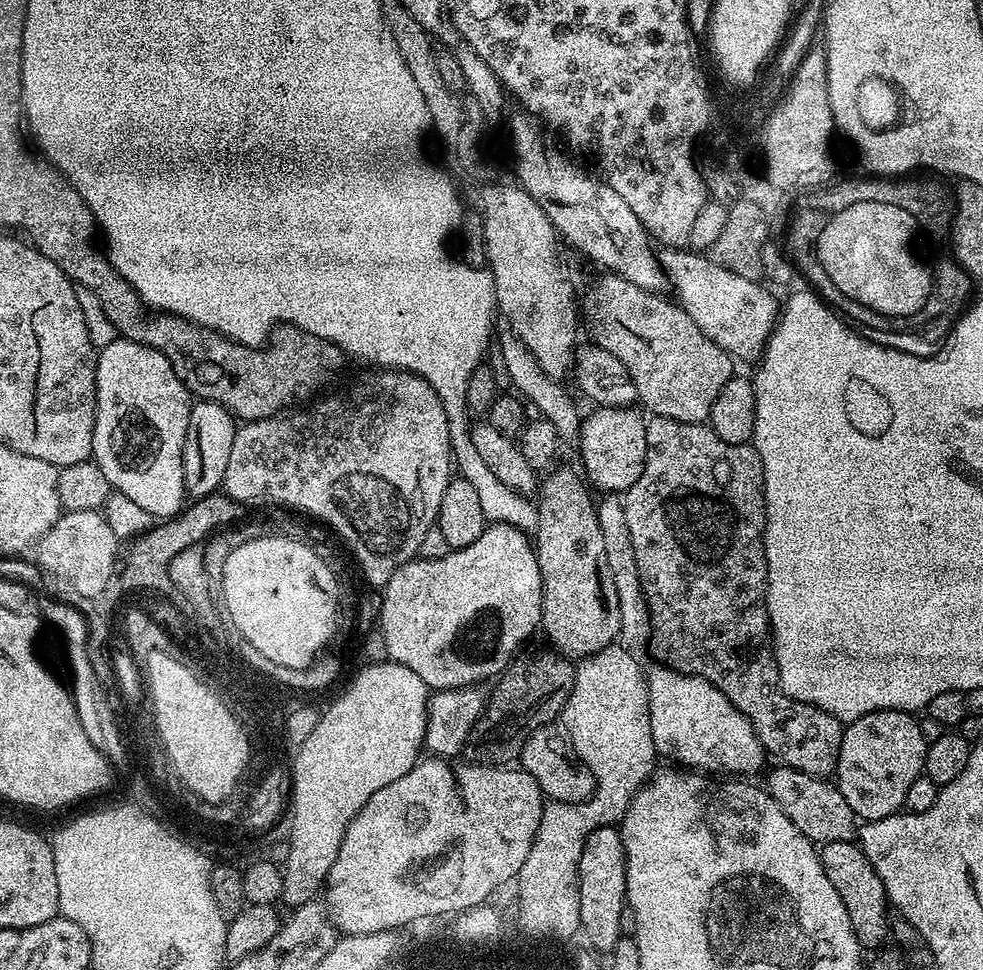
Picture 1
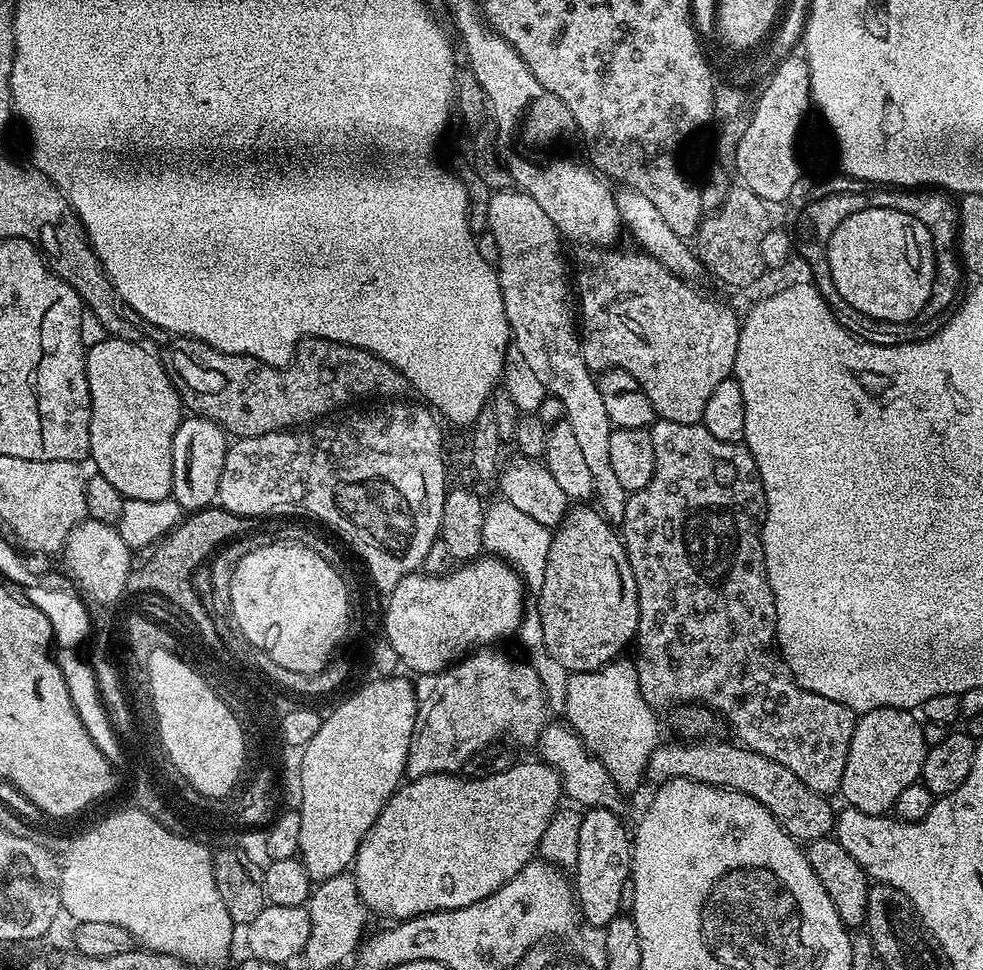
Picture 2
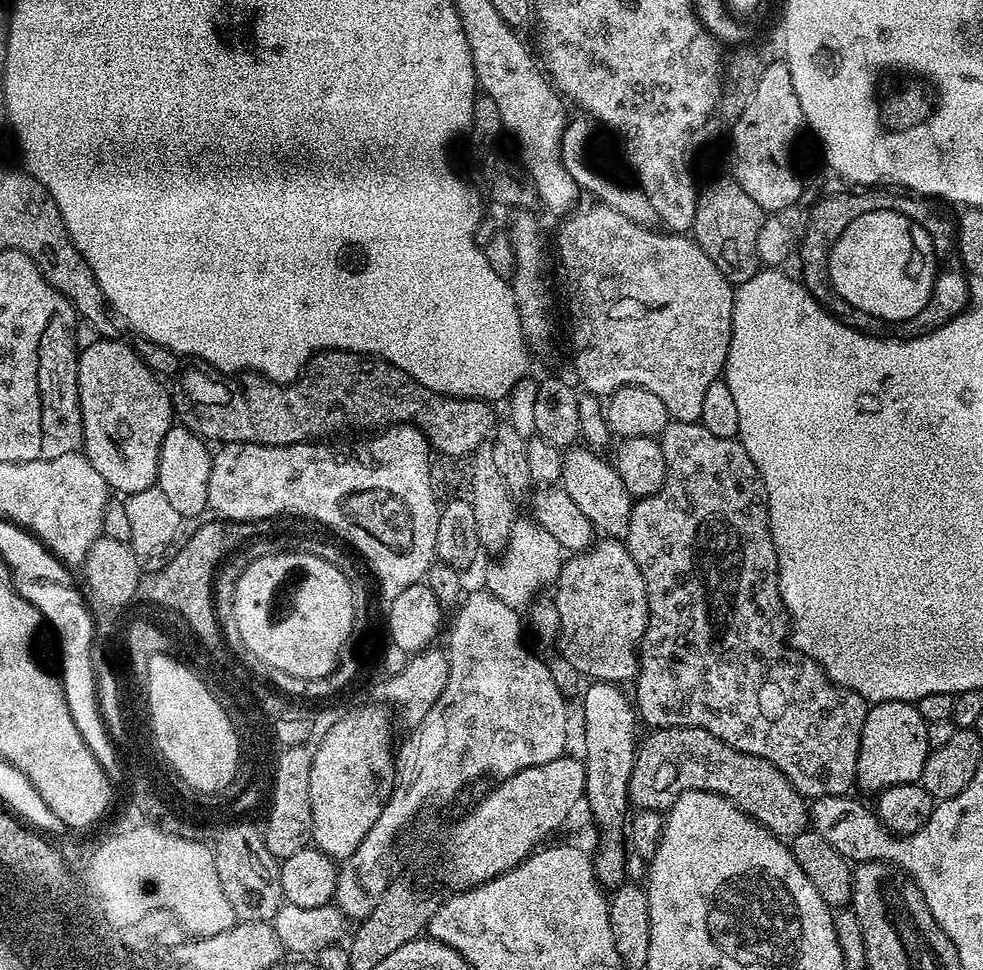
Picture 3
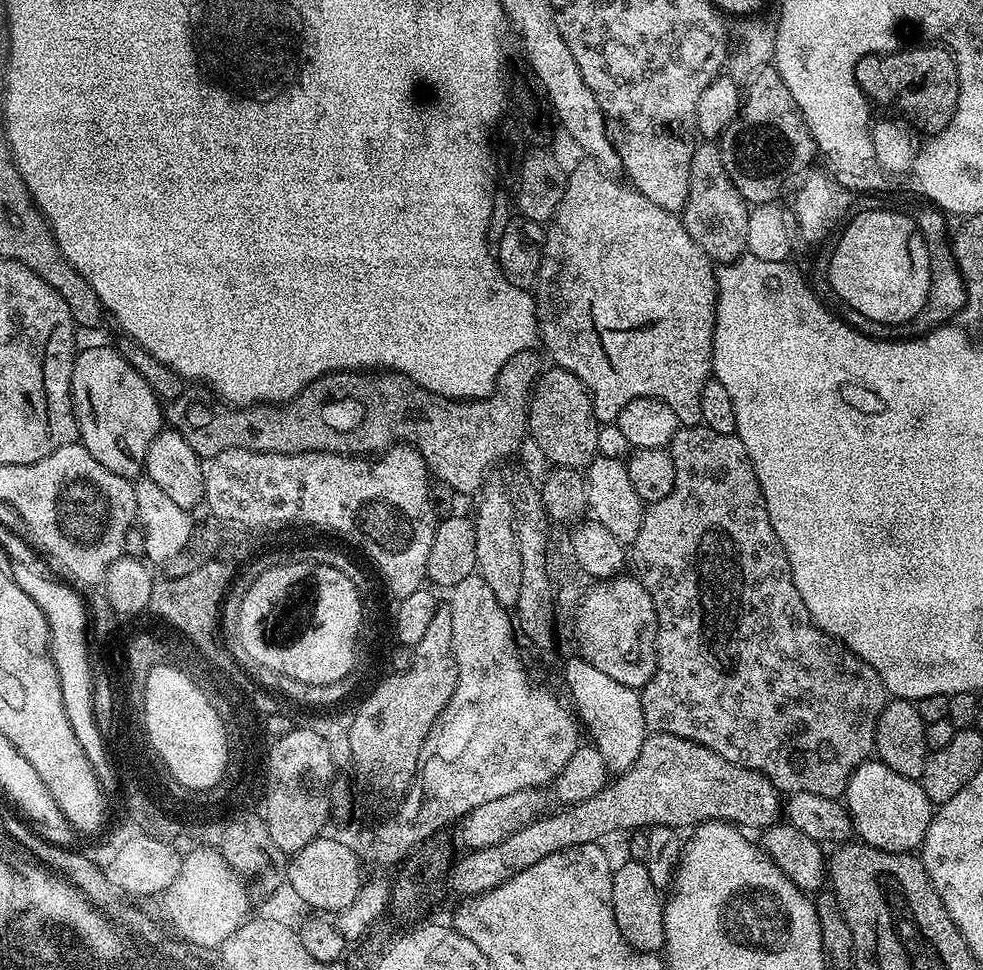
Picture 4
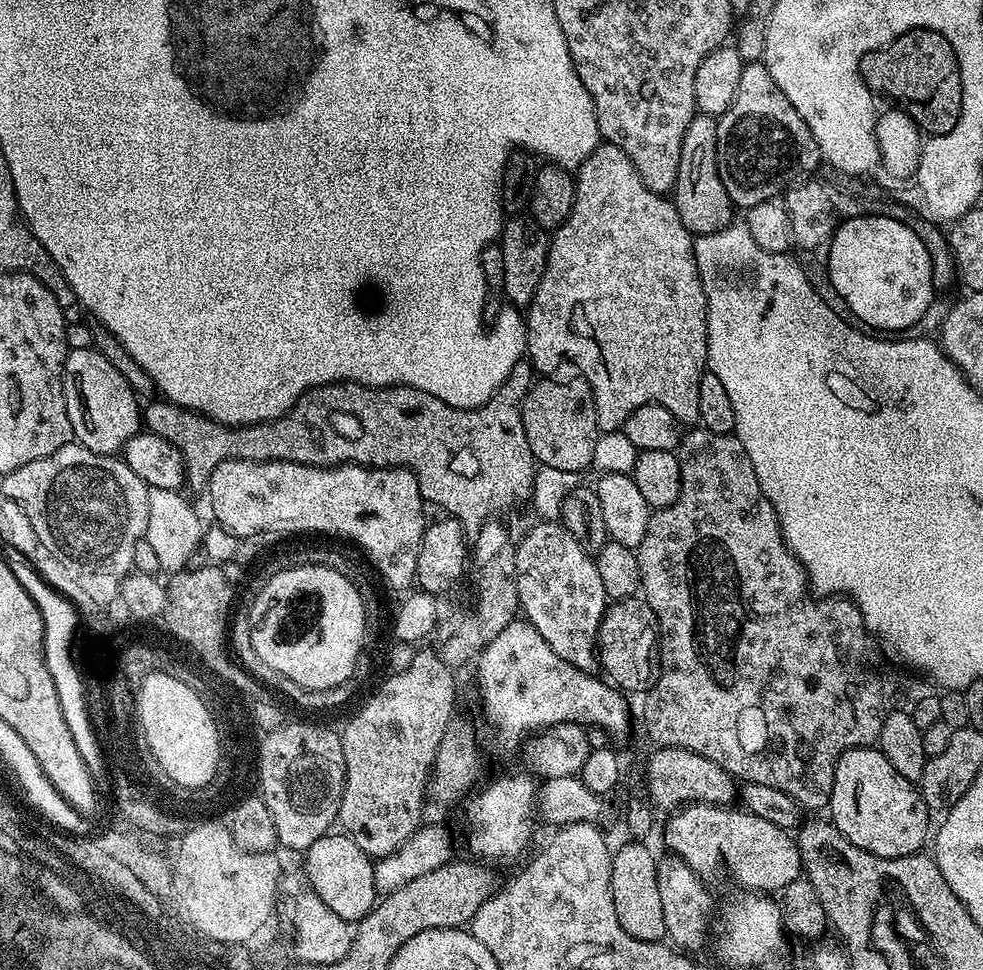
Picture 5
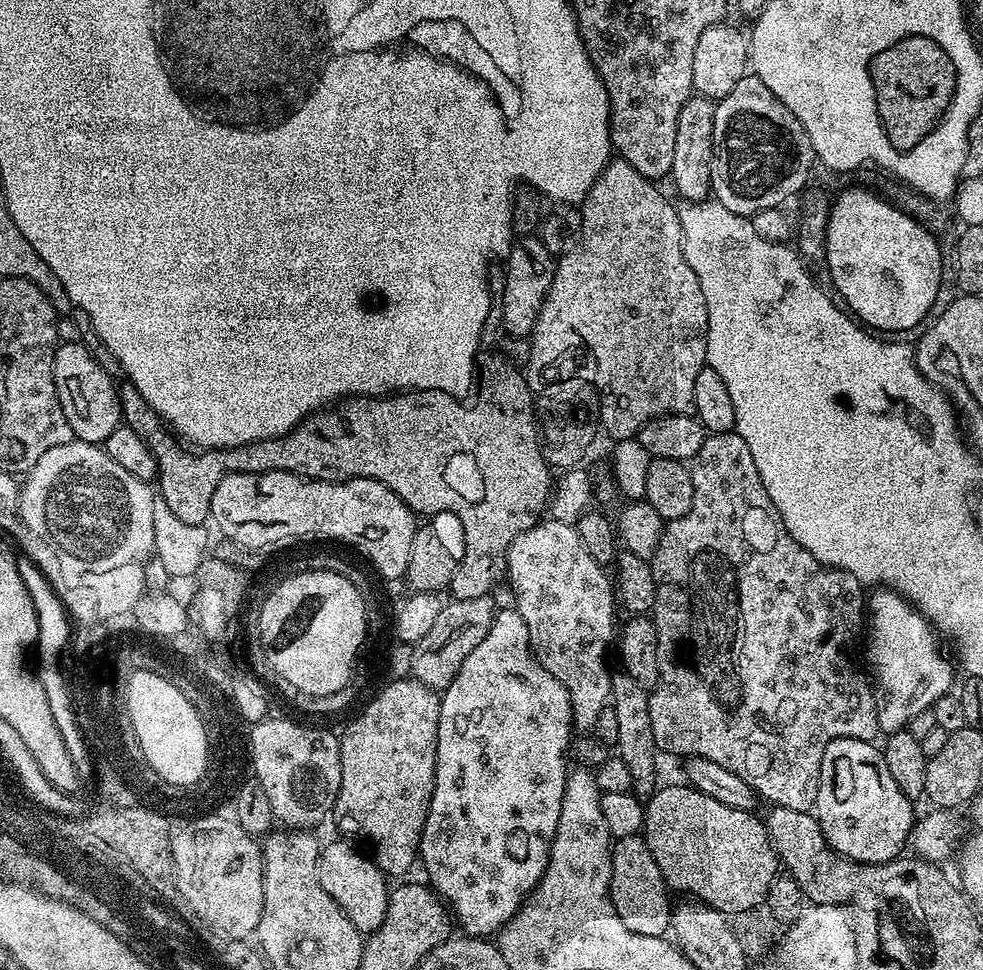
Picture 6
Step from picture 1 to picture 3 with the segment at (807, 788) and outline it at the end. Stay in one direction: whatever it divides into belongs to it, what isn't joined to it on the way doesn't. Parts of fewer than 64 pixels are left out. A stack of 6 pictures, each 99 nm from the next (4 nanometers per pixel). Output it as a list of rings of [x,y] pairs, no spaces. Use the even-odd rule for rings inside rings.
[[[657,728],[647,733],[649,736],[639,741],[636,749],[636,761],[634,770],[630,774],[630,786],[628,787],[628,799],[636,808],[649,808],[658,813],[663,813],[671,808],[672,804],[690,790],[702,790],[724,796],[732,804],[736,804],[750,818],[769,828],[774,835],[781,838],[791,838],[809,831],[810,828],[810,804],[801,792],[794,787],[770,762],[766,762],[757,756],[742,754],[734,750],[722,738],[714,738],[706,730],[697,728]]]

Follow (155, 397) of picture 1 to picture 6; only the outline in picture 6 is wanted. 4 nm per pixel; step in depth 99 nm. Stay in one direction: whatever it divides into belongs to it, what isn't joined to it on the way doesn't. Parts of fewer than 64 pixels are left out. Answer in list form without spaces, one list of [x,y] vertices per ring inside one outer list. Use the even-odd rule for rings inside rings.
[[[61,343],[57,347],[54,354],[54,386],[73,437],[88,444],[103,445],[104,440],[110,438],[110,434],[114,434],[114,430],[122,424],[120,393],[117,381],[112,381],[111,374],[92,357],[86,344]]]

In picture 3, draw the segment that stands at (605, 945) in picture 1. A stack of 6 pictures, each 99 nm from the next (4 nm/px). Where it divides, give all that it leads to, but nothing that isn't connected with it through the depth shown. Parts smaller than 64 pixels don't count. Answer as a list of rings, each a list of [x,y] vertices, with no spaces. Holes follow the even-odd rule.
[[[592,682],[583,689],[584,728],[588,731],[588,787],[586,789],[586,805],[592,820],[600,824],[604,833],[600,836],[600,845],[592,856],[592,865],[596,871],[596,881],[605,889],[615,890],[625,883],[624,876],[624,844],[620,841],[620,831],[625,831],[626,821],[630,816],[628,787],[630,774],[634,770],[638,735],[638,713],[633,701],[624,697],[624,691],[615,684]]]

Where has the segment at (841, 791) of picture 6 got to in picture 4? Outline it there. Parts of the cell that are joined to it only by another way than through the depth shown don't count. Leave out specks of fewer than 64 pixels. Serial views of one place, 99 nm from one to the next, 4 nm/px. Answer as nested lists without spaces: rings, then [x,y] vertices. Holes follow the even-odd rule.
[[[869,758],[856,767],[842,800],[852,820],[853,833],[880,852],[915,853],[926,838],[934,811],[919,780],[911,780],[890,770],[890,766],[878,758]]]

